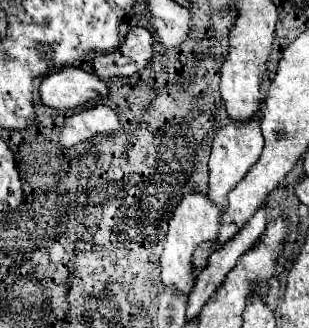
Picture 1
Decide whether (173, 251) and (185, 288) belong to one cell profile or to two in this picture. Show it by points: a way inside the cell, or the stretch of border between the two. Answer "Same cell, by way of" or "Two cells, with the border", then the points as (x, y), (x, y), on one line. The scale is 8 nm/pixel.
Same cell, by way of (179, 270)

